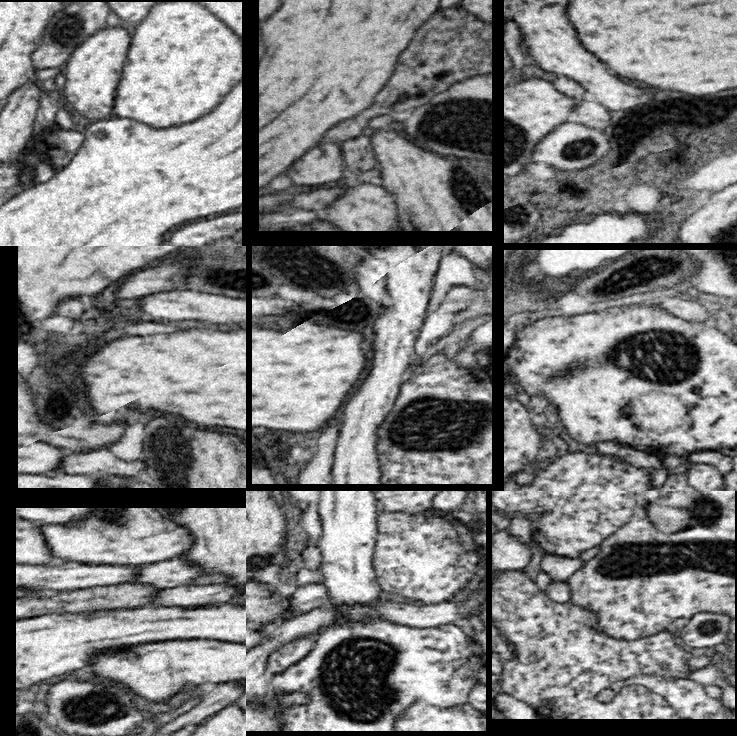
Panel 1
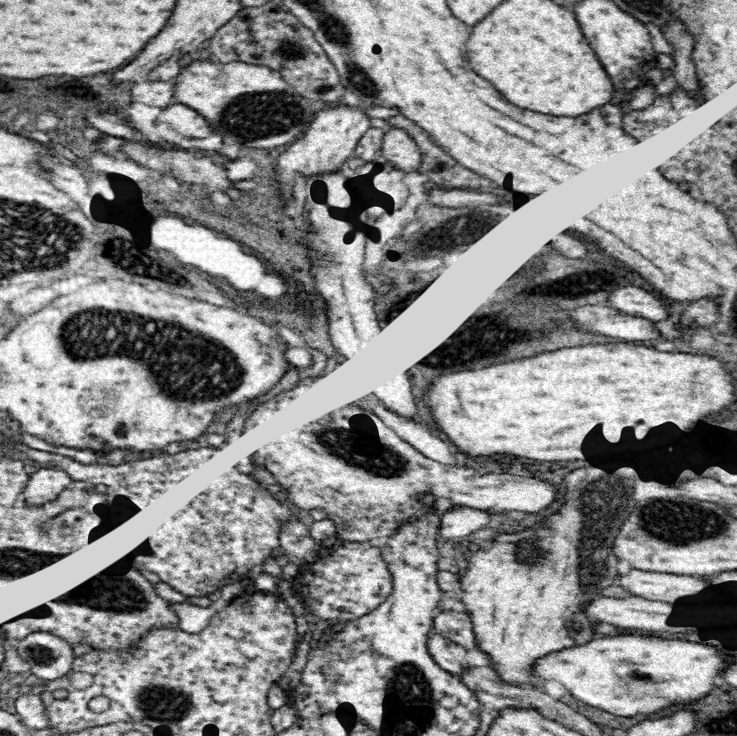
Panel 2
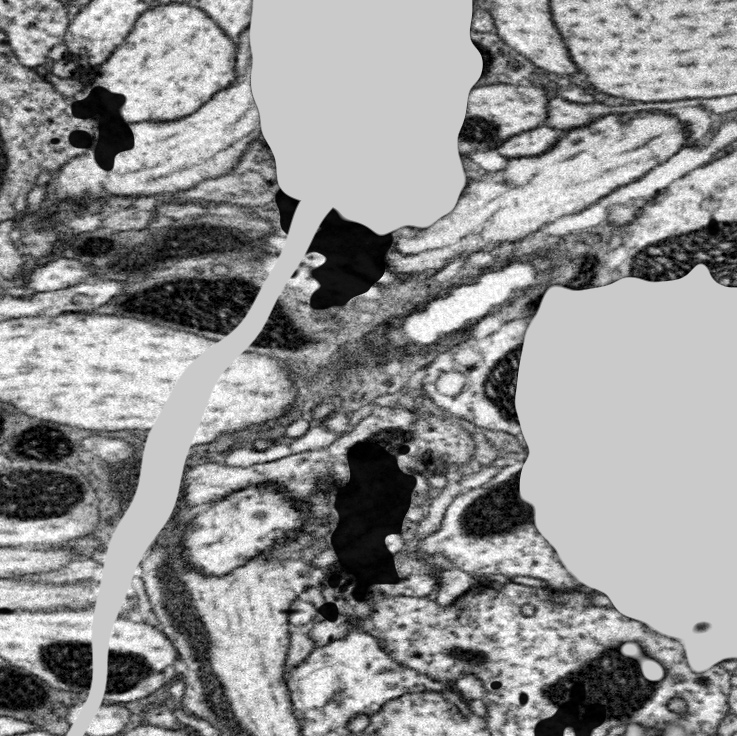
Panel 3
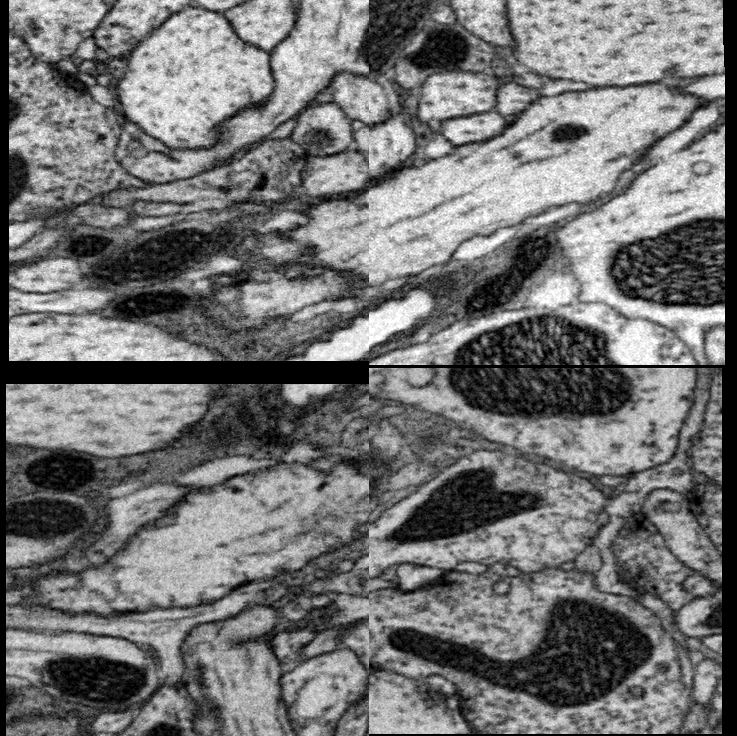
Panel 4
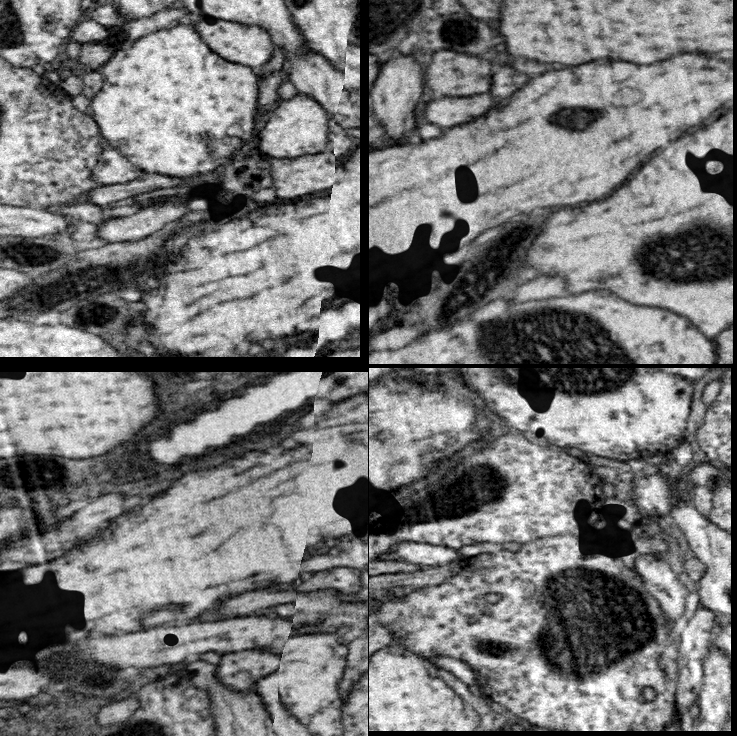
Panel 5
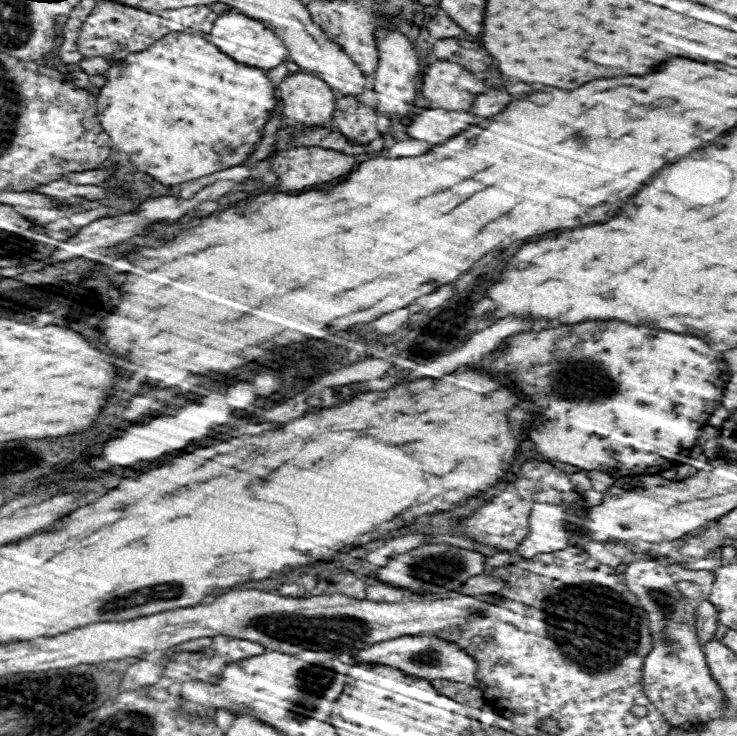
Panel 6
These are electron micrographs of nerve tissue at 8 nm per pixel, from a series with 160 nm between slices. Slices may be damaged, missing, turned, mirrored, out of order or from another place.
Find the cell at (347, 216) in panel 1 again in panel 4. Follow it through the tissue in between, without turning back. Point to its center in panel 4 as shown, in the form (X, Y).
(348, 171)

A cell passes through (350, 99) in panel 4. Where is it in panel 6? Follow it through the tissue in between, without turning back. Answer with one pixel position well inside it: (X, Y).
(314, 51)

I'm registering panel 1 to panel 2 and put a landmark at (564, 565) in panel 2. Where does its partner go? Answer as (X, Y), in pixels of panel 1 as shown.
(214, 557)

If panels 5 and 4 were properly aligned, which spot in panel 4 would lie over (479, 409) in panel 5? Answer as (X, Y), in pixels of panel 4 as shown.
(469, 426)

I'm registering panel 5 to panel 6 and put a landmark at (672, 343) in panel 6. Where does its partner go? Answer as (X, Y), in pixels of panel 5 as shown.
(669, 324)

